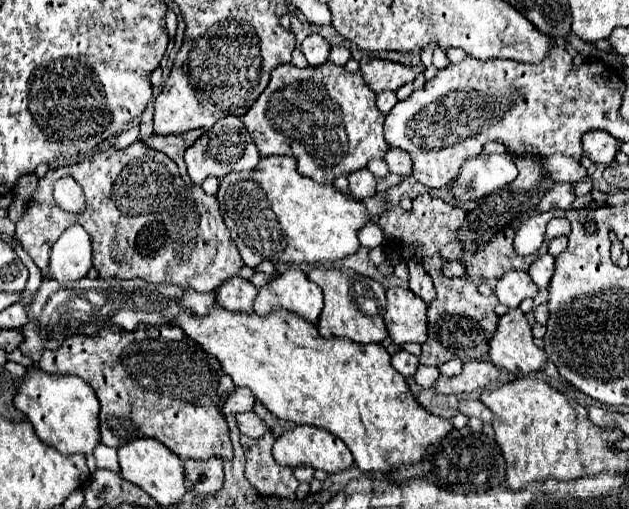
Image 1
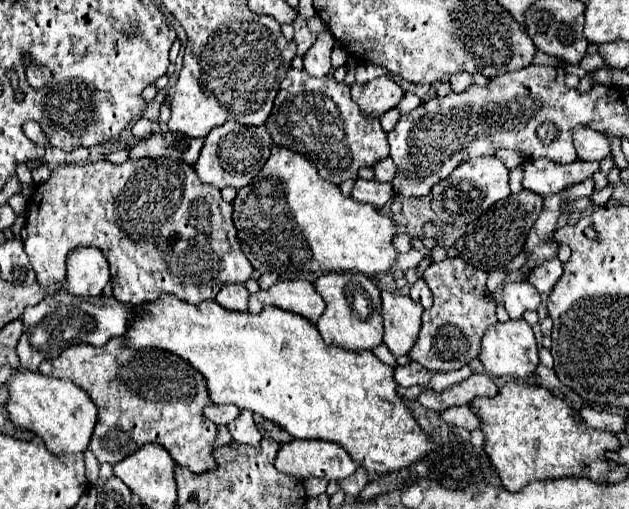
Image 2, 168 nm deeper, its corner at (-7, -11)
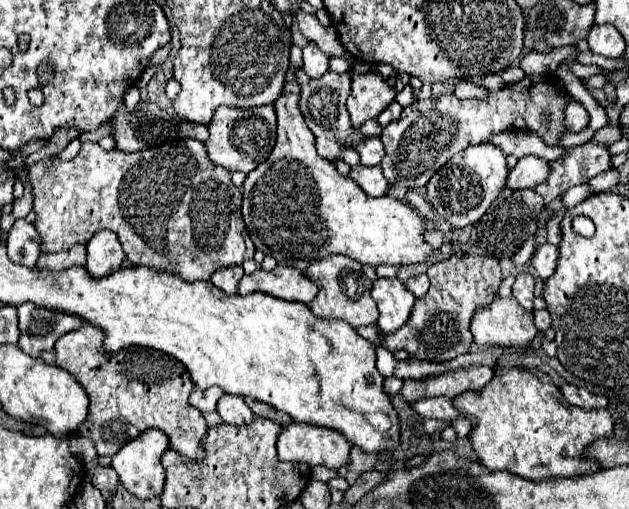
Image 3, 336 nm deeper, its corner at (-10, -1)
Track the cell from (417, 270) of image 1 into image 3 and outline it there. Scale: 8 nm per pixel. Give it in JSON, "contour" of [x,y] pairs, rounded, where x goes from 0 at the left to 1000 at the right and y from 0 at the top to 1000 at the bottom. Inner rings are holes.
{"contour":[[[666,538],[666,542],[657,542],[644,554],[644,566],[660,582],[660,585],[672,585],[672,578],[679,578],[682,570],[682,546],[679,538]]]}

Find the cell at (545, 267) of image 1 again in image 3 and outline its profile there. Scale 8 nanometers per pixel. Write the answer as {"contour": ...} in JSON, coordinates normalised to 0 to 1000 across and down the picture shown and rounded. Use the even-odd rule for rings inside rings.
{"contour":[[[866,475],[860,483],[854,483],[851,499],[844,503],[844,523],[854,530],[854,538],[860,542],[860,550],[870,550],[882,523],[886,523],[886,507],[889,507],[889,495],[886,495],[886,483]]]}

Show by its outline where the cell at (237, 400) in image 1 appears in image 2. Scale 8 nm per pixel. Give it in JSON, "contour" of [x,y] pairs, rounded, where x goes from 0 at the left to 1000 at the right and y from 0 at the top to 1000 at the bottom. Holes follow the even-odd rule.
{"contour":[[[340,794],[340,798],[324,802],[324,817],[328,817],[331,825],[343,829],[347,837],[366,833],[369,825],[375,825],[375,821],[382,817],[382,809],[385,809],[385,806],[382,806],[378,798],[372,798],[372,794]]]}

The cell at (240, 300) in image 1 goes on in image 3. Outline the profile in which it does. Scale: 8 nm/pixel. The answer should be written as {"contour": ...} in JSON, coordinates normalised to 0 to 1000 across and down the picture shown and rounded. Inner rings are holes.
{"contour":[[[358,523],[358,527],[345,527],[335,538],[335,554],[351,566],[358,578],[377,578],[377,558],[380,546],[386,542],[386,527],[383,523]]]}

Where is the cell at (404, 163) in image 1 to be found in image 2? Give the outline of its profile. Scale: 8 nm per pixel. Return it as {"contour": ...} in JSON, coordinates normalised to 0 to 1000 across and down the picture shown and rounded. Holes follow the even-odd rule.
{"contour":[[[610,310],[610,314],[604,314],[604,318],[595,326],[595,342],[598,342],[598,354],[601,354],[601,358],[617,358],[617,361],[623,361],[630,338],[633,338],[633,334],[630,334],[630,322],[626,322],[620,310]]]}

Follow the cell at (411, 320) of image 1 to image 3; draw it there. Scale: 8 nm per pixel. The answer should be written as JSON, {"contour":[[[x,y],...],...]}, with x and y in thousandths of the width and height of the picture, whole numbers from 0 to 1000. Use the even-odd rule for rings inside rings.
{"contour":[[[599,546],[590,582],[603,605],[599,640],[609,652],[634,648],[634,640],[641,640],[653,621],[660,582],[631,546]]]}

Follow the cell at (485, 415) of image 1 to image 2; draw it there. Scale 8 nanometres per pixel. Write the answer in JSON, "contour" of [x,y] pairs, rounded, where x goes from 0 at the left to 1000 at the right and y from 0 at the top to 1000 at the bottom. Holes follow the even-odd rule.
{"contour":[[[722,798],[712,802],[700,813],[712,833],[719,837],[734,837],[741,845],[760,845],[763,841],[763,821],[747,806],[747,798]]]}

